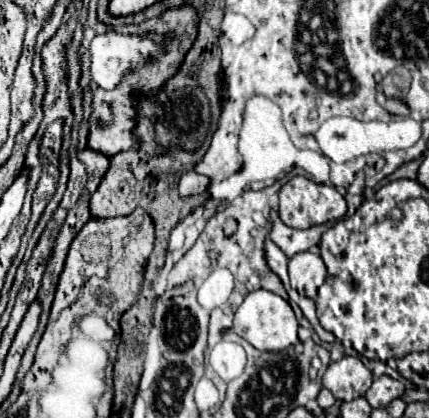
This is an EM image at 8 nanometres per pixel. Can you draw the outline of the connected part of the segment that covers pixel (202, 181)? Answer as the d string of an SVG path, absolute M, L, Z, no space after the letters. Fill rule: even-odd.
M187 172L179 178L179 196L195 196L209 188L209 178L203 178L201 174Z

